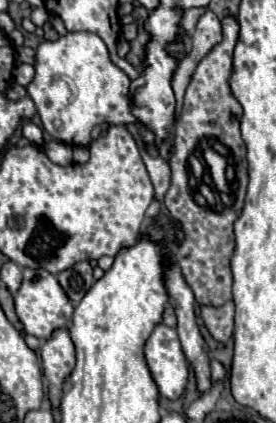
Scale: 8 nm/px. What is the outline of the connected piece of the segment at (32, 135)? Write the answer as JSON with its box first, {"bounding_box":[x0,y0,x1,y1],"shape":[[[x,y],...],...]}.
{"bounding_box":[23,122,45,146],"shape":[[[25,122],[25,124],[23,124],[23,136],[25,136],[31,144],[35,144],[35,146],[43,146],[43,144],[45,144],[43,132],[41,132],[41,128],[39,128],[35,122]]]}

